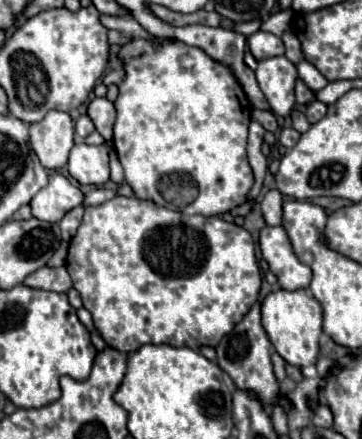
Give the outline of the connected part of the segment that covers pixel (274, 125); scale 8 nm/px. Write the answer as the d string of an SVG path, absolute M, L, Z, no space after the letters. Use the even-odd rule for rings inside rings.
M255 109L253 111L253 119L257 119L267 131L271 131L271 133L275 133L277 129L279 129L279 123L277 123L277 117L271 113L271 111L259 111L259 109Z

